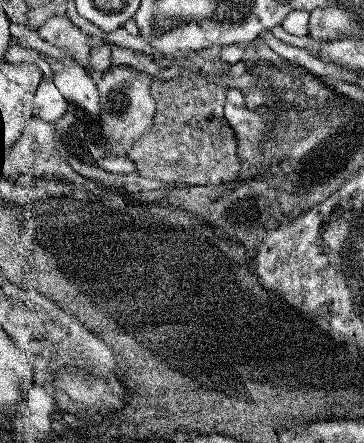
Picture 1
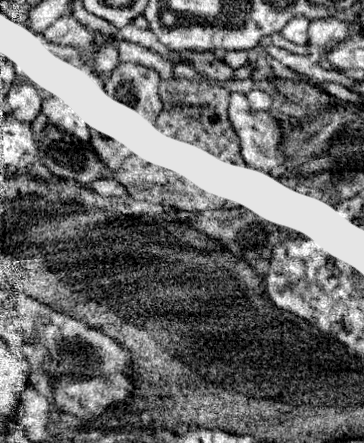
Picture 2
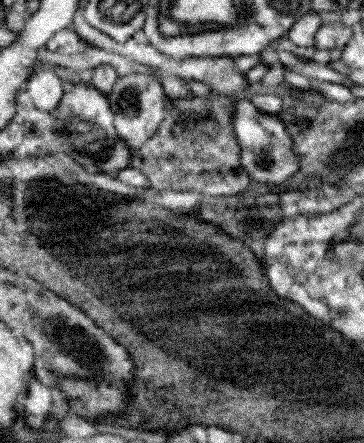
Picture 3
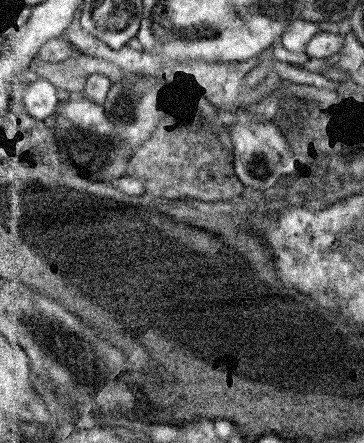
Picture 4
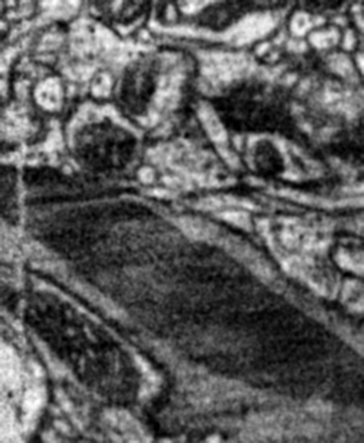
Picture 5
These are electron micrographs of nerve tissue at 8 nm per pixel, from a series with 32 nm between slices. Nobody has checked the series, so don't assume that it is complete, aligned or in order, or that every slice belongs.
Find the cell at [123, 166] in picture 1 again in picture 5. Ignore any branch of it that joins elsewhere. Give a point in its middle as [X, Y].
[146, 175]

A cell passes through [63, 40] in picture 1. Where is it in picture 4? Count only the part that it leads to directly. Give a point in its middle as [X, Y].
[56, 50]

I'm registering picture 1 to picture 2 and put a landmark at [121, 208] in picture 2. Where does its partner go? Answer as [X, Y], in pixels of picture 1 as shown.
[132, 186]

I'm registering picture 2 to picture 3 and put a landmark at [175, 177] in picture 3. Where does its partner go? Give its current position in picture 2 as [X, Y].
[156, 189]

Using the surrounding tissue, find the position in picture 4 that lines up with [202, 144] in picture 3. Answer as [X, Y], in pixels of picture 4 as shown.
[196, 152]

